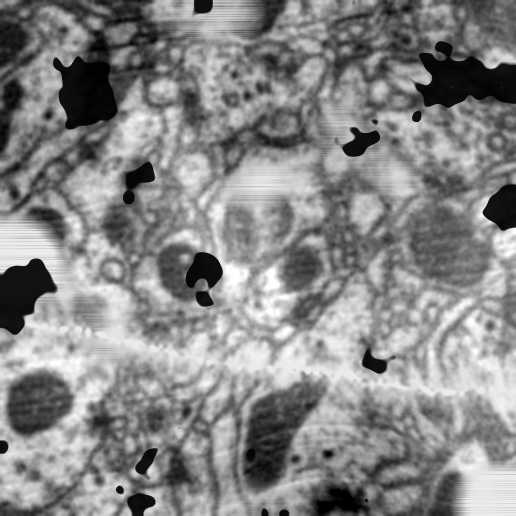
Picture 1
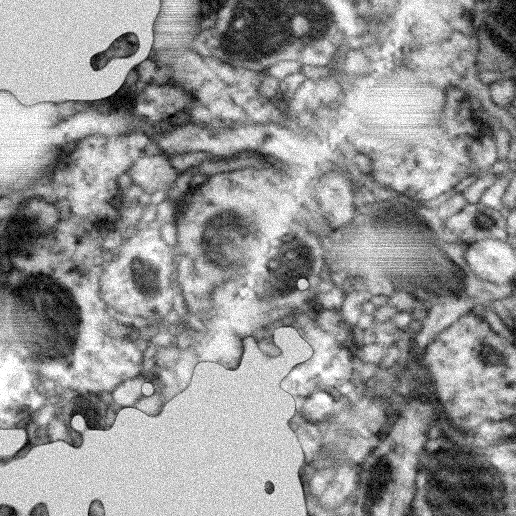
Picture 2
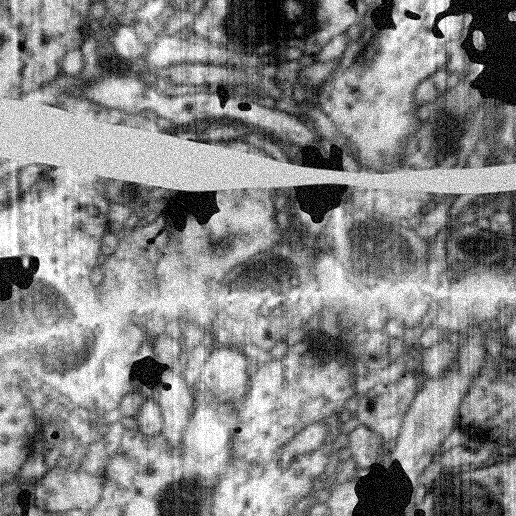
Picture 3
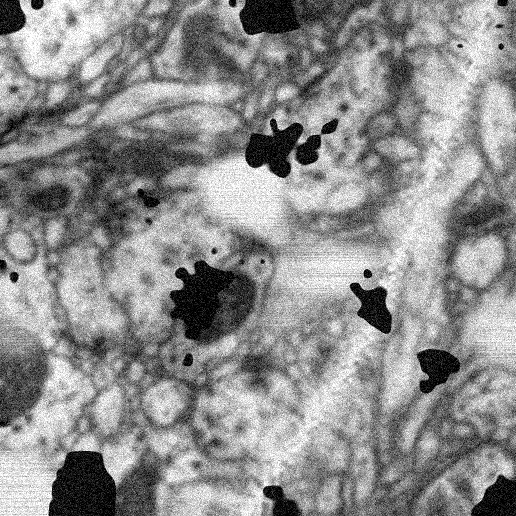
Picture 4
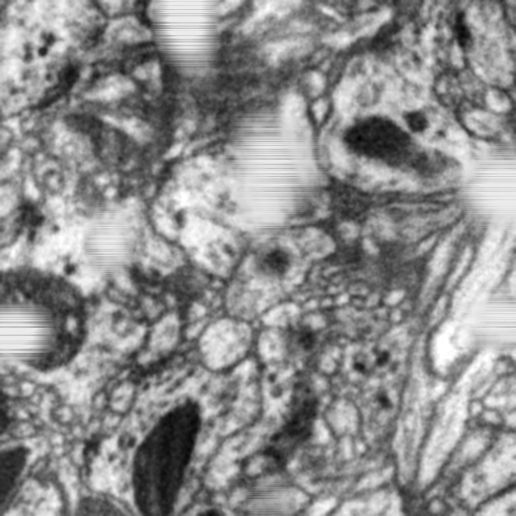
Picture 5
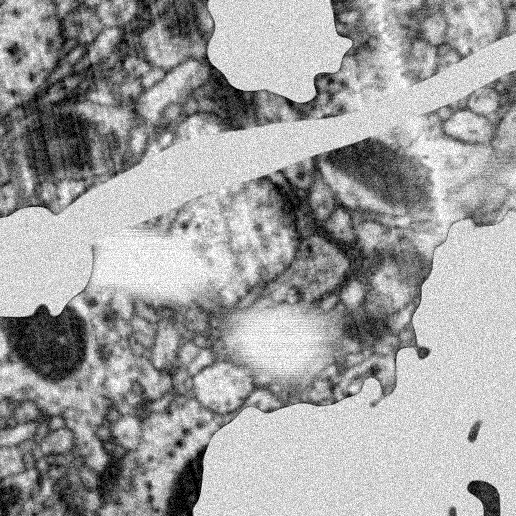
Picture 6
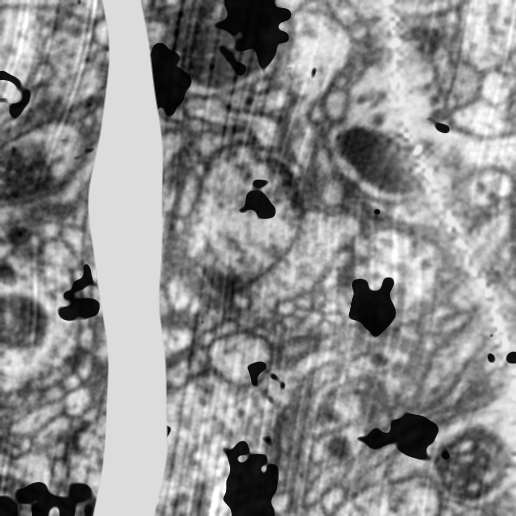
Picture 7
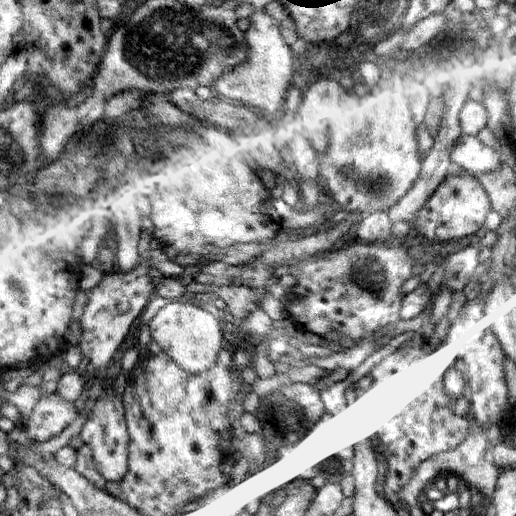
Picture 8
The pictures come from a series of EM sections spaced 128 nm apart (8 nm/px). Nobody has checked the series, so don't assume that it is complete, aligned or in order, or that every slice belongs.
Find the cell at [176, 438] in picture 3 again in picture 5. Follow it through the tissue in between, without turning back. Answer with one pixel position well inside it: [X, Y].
[165, 337]

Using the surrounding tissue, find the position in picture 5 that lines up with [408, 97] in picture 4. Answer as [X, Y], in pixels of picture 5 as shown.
[474, 69]

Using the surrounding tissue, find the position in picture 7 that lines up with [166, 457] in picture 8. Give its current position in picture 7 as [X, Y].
[218, 447]

